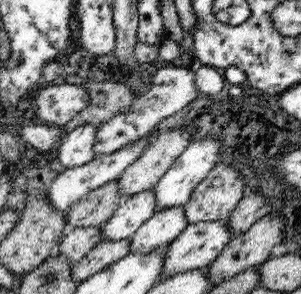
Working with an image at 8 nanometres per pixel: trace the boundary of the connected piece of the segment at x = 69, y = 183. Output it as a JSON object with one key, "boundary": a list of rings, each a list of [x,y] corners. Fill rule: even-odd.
{"boundary":[[[142,137],[135,143],[126,145],[126,147],[120,148],[116,152],[100,158],[100,160],[93,159],[88,164],[84,164],[84,166],[61,169],[58,177],[50,184],[50,188],[46,193],[50,207],[55,208],[57,212],[66,213],[72,208],[72,204],[80,201],[88,192],[92,192],[92,190],[96,190],[96,188],[100,188],[108,182],[117,181],[121,178],[122,172],[145,152],[148,144],[148,138]]]}

